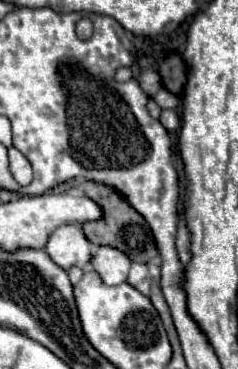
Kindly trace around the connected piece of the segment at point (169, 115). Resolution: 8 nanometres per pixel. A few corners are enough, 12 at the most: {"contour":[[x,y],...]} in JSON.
{"contour":[[163,110],[161,124],[167,130],[179,128],[179,116],[175,110]]}

